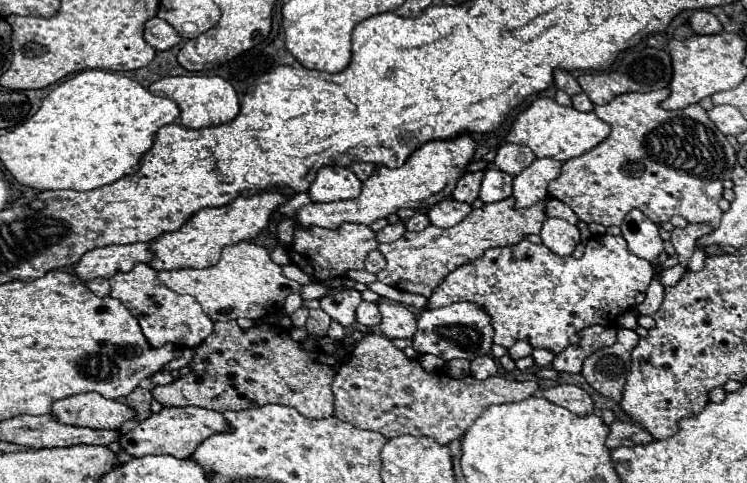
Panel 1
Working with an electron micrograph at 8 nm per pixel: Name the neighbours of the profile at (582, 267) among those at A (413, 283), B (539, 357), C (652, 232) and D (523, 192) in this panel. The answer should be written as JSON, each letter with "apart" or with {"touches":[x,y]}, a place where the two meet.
{"A":{"touches":[471,260]},"B":{"touches":[545,348]},"C":{"touches":[634,254]},"D":"apart"}

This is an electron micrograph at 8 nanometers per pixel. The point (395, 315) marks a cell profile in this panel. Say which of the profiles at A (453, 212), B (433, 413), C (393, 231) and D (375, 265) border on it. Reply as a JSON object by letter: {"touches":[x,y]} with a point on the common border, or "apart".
{"A":"apart","B":{"touches":[383,335]},"C":"apart","D":"apart"}

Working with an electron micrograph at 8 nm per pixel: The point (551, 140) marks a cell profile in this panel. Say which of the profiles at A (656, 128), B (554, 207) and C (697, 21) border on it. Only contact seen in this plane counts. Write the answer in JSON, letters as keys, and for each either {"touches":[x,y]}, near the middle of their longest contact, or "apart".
{"A":{"touches":[598,143]},"B":"apart","C":"apart"}

